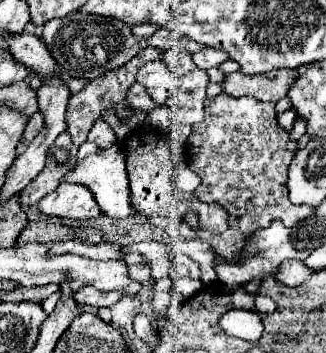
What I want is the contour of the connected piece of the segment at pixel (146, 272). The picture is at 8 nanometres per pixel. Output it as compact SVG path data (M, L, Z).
M130 265L130 273L132 273L132 279L140 281L144 287L150 287L154 281L150 277L150 269L146 265Z

